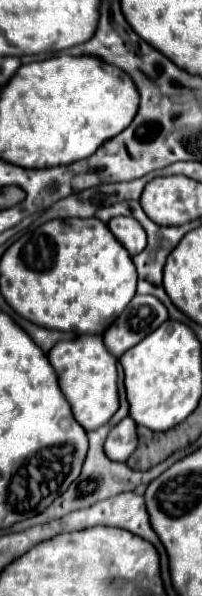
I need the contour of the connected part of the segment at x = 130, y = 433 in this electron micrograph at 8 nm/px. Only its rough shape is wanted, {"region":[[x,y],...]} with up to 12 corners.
{"region":[[125,417],[107,435],[105,453],[127,461],[137,447],[137,425]]}

